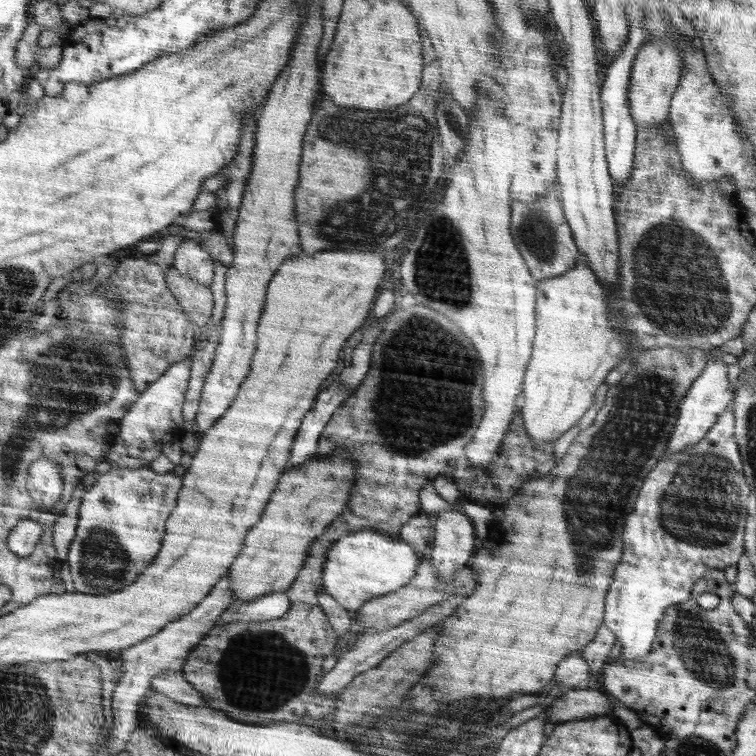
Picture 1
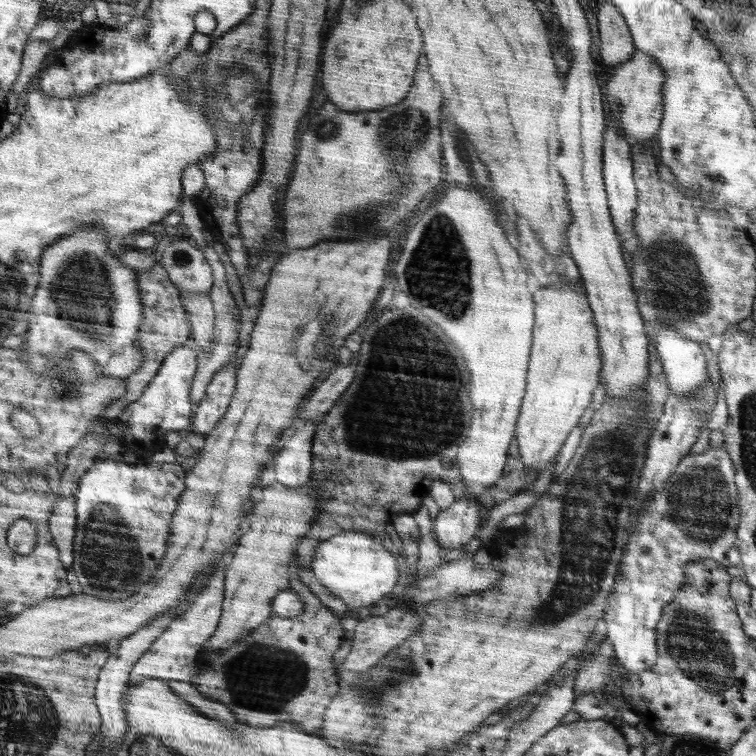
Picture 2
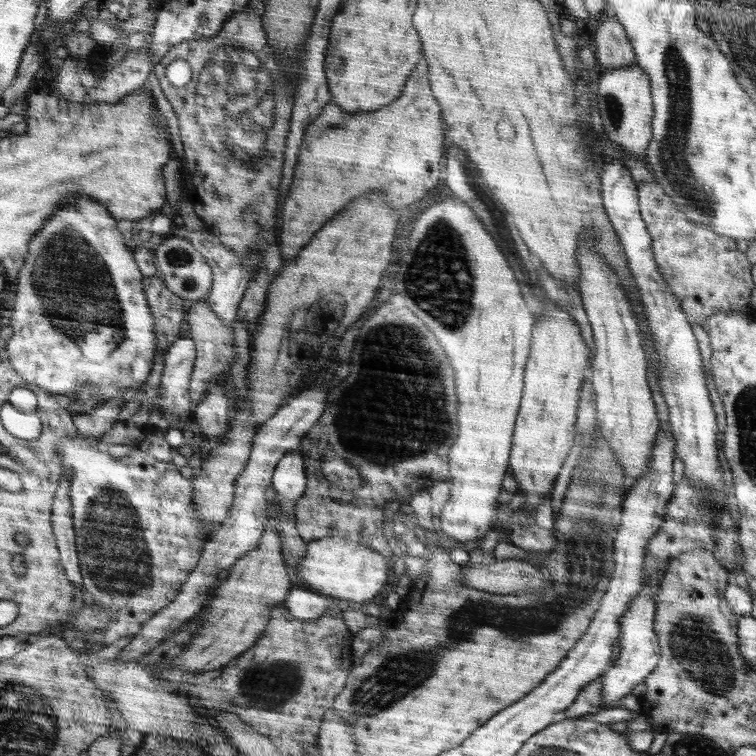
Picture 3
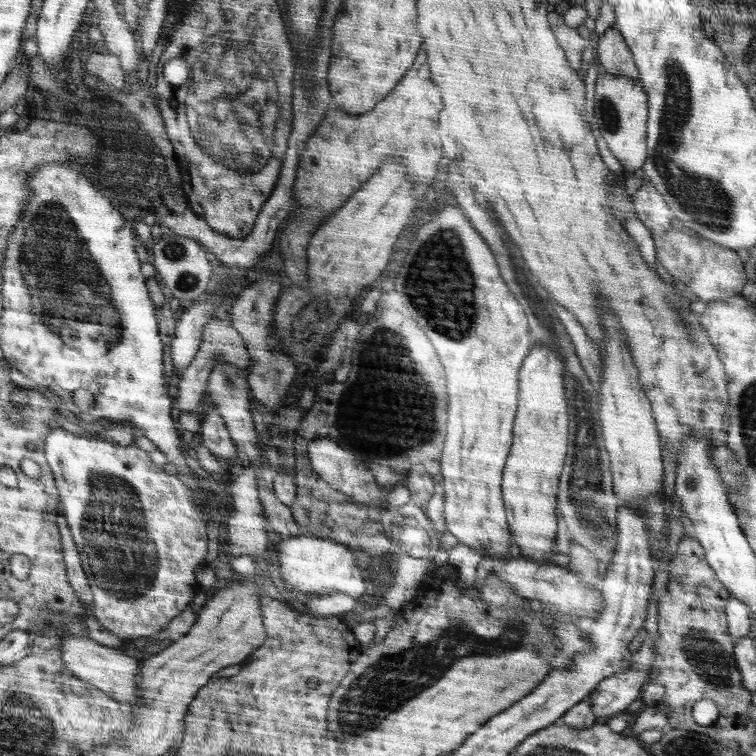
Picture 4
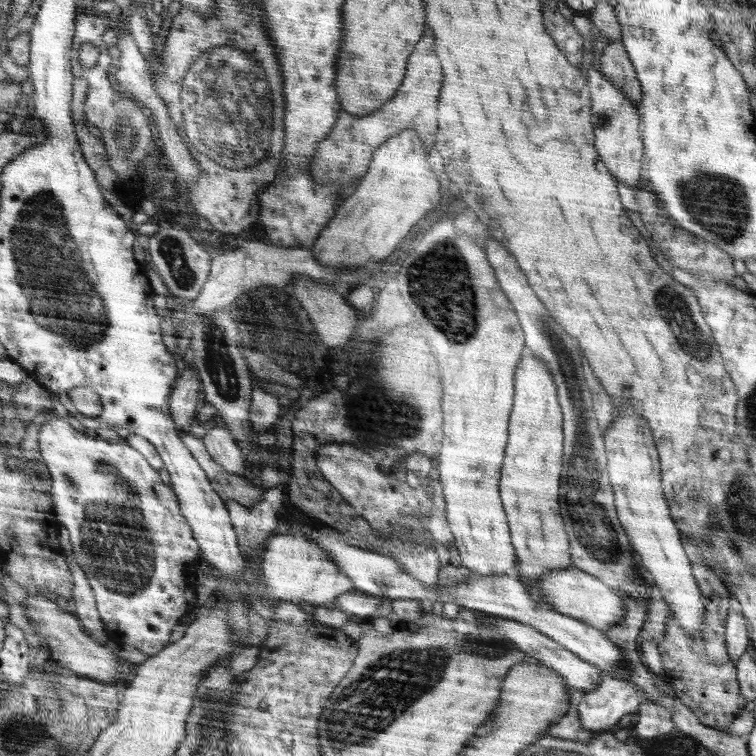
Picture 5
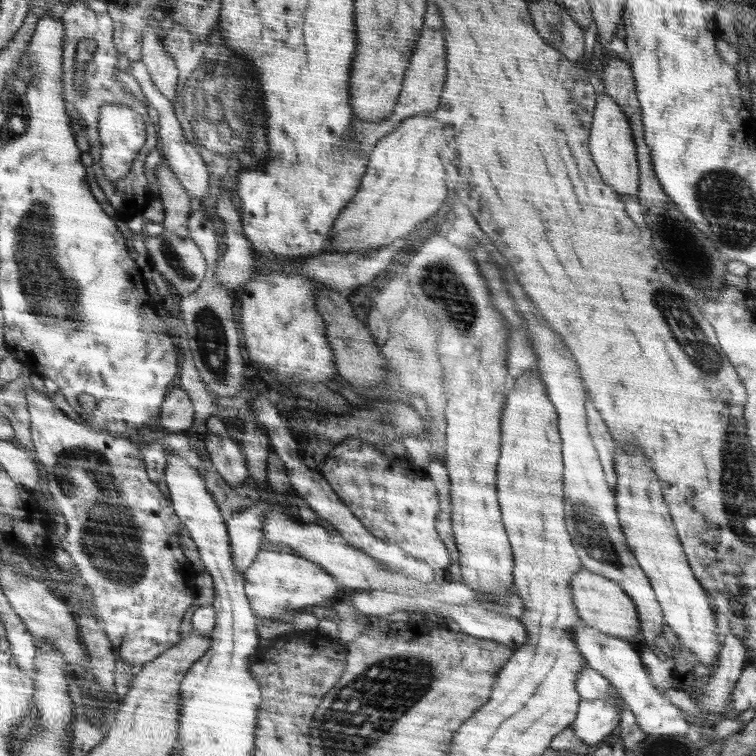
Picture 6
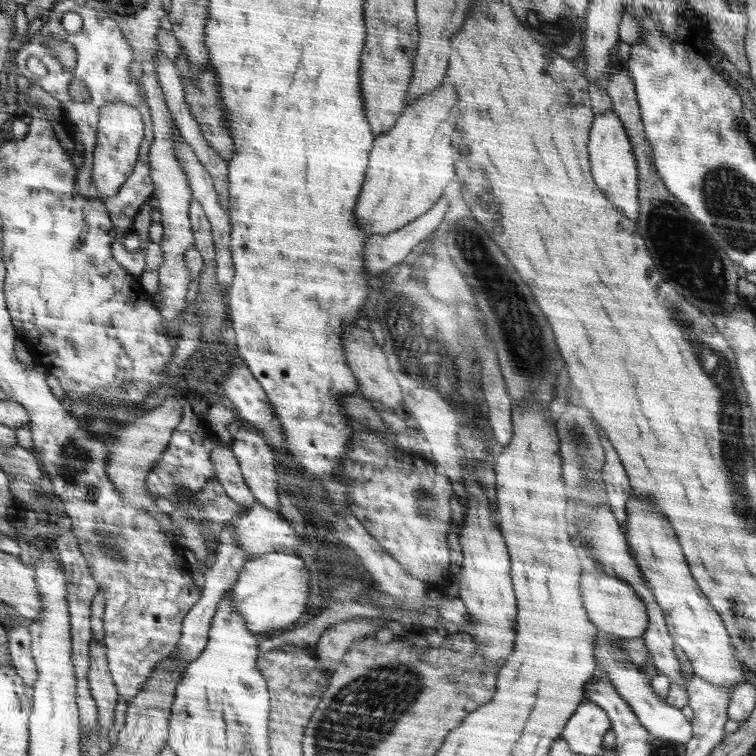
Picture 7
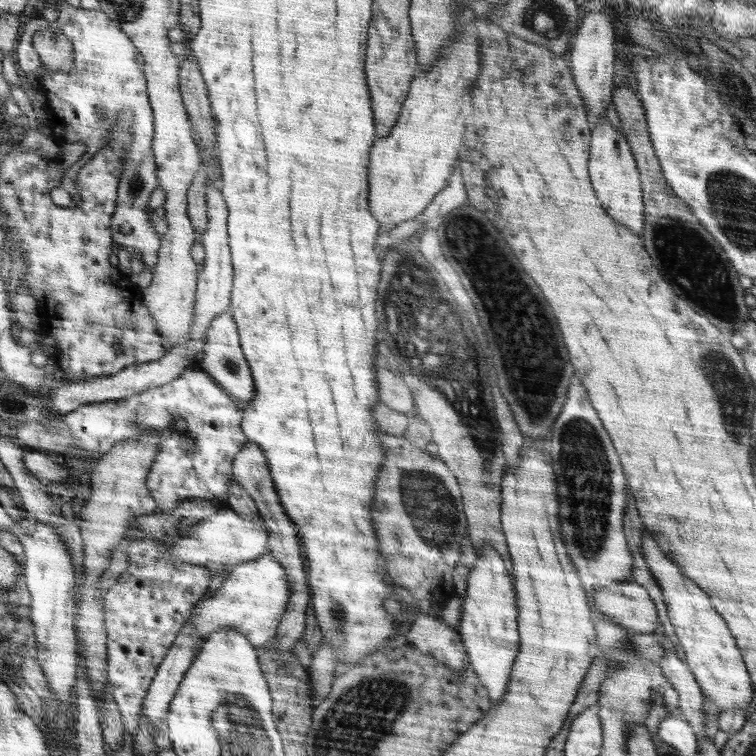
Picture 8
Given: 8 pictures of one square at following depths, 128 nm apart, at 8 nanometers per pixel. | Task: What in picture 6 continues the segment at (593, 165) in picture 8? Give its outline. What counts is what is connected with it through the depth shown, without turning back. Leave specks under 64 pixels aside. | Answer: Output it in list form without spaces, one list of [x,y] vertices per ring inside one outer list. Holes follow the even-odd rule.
[[[605,92],[598,96],[593,134],[589,138],[589,152],[592,152],[593,162],[602,172],[602,180],[606,180],[606,184],[610,184],[610,188],[614,188],[618,196],[634,198],[637,195],[640,176],[632,132],[623,112]]]

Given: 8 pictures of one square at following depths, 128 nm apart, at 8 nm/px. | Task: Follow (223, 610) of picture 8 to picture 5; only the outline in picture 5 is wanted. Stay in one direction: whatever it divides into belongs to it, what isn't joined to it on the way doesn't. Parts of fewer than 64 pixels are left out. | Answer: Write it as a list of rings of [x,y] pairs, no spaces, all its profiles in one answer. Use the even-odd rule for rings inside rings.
[[[274,533],[274,537],[267,540],[265,550],[258,557],[260,564],[259,570],[263,572],[263,586],[266,588],[264,596],[270,601],[277,603],[280,598],[286,602],[294,603],[296,600],[300,602],[312,602],[313,606],[324,605],[326,602],[332,602],[332,598],[338,599],[340,594],[348,593],[352,588],[352,582],[339,572],[336,564],[330,560],[330,556],[316,546],[312,540],[304,540],[304,536],[287,536]]]

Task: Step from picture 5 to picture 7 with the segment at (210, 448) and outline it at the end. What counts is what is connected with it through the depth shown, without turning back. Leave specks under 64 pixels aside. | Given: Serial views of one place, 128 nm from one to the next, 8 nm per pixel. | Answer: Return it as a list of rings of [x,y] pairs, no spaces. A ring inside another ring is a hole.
[[[220,446],[215,449],[212,452],[212,463],[215,478],[236,504],[240,504],[246,509],[256,504],[257,500],[241,474],[241,466],[230,446]]]

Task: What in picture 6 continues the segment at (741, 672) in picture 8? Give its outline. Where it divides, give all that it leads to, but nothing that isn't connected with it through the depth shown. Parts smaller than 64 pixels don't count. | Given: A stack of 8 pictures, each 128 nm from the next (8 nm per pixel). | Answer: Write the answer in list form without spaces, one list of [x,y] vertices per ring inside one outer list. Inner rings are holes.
[[[640,454],[616,456],[616,488],[618,516],[625,529],[626,540],[637,557],[638,564],[652,582],[657,602],[664,610],[665,624],[672,628],[680,644],[688,649],[704,668],[719,666],[719,656],[724,644],[718,632],[714,608],[709,596],[702,589],[696,574],[684,556],[680,536],[673,523],[672,514],[668,514],[668,504],[662,500],[660,482],[650,466],[650,462]]]

